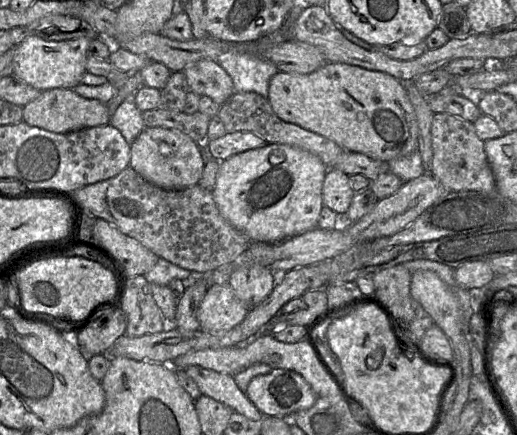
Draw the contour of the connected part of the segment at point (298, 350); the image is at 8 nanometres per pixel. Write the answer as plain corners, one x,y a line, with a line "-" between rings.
268,332
260,333
259,335
252,338
250,341
243,343
241,345
236,345
234,347
223,348
223,349
204,349
199,351
190,351
176,358
170,364
175,368
187,368
189,366
200,366
202,368
210,369
218,373
234,376
239,372
245,370
249,366
254,364
259,364
259,363
267,364
272,369
285,369
300,374
305,379
305,381
312,387
313,391
317,394
318,397
329,397
329,396
339,395
335,383
327,374
327,372
324,370
323,366
317,359
312,347
309,345
307,341
303,339
296,343
283,343
276,340
273,334

